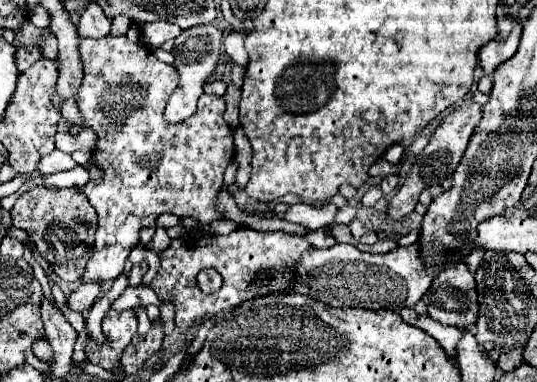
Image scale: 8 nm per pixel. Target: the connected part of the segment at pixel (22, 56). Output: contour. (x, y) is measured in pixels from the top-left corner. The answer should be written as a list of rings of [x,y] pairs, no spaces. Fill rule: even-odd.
[[[33,45],[33,47],[19,47],[17,49],[17,67],[23,73],[25,69],[29,69],[35,61],[41,59],[41,47]]]

